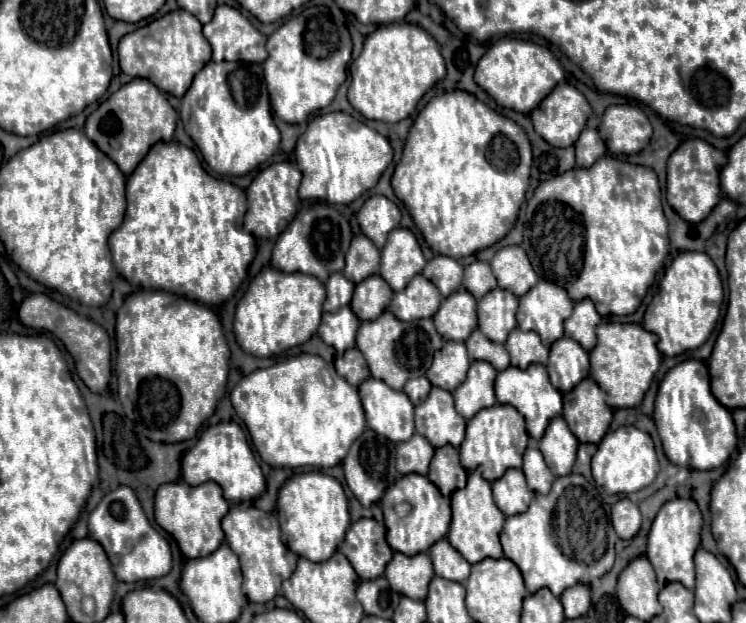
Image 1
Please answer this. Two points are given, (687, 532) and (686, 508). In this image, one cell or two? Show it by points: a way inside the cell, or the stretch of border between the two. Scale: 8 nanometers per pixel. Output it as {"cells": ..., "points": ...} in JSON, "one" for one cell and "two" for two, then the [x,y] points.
{"cells":"one","points":[[684,520]]}

